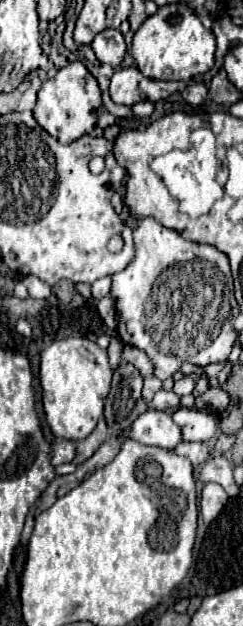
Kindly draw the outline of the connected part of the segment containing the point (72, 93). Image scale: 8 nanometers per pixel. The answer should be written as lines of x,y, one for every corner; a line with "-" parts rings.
73,61
73,63
65,65
63,69
57,71
55,77
43,81
43,85
37,93
35,109
33,109
37,123
51,137
59,139
61,143
71,143
71,141
79,139
81,135
91,133
97,123
97,117
101,113
103,113
103,103
101,103
99,85
81,61

